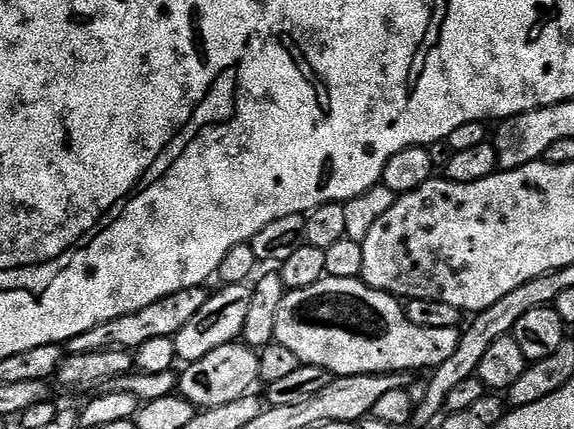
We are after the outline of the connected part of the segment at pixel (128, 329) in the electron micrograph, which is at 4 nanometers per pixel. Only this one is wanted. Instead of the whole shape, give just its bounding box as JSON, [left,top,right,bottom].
[69,288,209,353]

